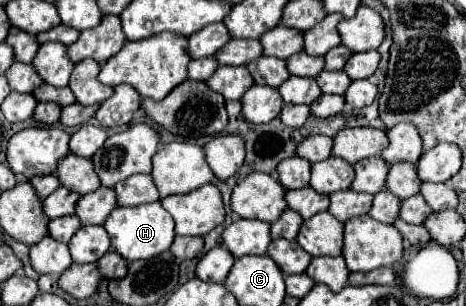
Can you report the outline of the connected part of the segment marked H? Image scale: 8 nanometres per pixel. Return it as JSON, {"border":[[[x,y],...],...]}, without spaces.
{"border":[[[161,201],[137,207],[117,207],[111,211],[103,225],[111,237],[111,247],[119,251],[127,261],[149,259],[163,251],[167,251],[175,239],[175,221],[167,209],[163,209]]]}

